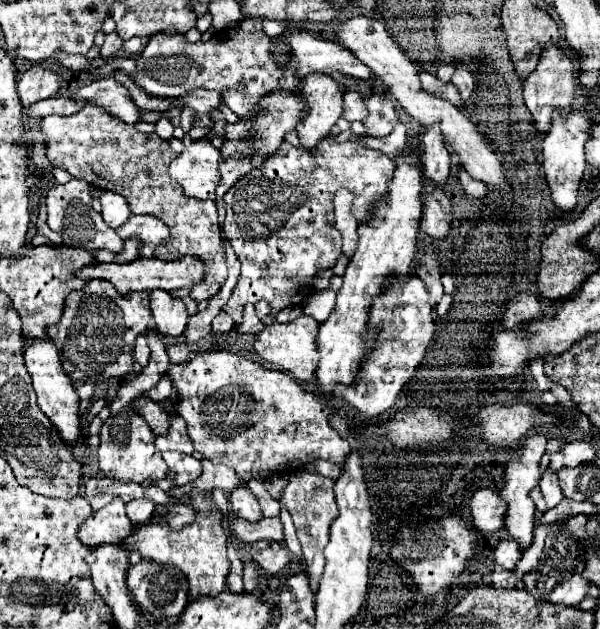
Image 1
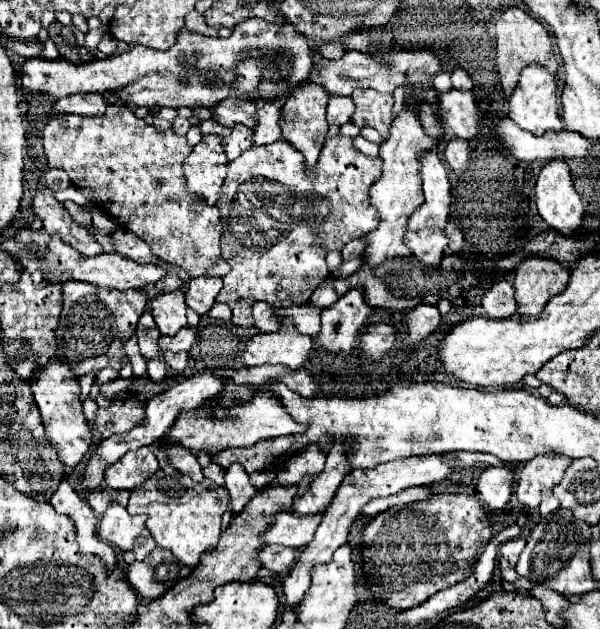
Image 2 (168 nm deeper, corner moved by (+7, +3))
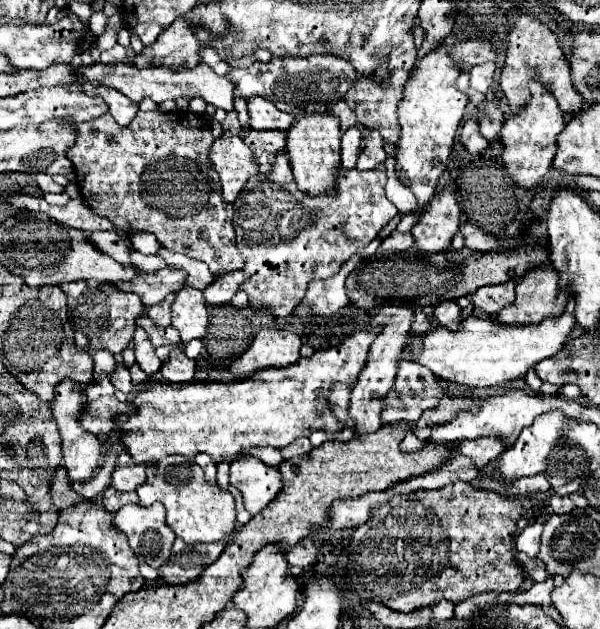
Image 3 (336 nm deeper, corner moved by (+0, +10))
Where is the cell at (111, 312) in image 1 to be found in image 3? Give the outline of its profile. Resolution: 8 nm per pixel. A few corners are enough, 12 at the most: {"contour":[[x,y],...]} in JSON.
{"contour":[[114,284],[60,286],[80,350],[128,348],[142,300]]}

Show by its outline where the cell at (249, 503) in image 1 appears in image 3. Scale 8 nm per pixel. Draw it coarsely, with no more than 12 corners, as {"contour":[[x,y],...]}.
{"contour":[[256,456],[230,464],[230,484],[256,516],[282,476]]}

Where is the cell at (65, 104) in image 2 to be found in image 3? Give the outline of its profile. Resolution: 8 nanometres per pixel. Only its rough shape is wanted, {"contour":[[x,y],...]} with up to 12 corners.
{"contour":[[84,82],[90,96],[102,96],[114,120],[128,126],[138,104],[124,94]]}

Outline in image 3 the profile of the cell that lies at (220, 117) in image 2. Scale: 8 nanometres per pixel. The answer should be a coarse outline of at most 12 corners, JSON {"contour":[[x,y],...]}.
{"contour":[[268,98],[248,100],[256,130],[282,130],[294,116],[278,110]]}

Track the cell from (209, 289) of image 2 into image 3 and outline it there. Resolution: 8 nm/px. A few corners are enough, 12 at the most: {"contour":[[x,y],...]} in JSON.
{"contour":[[228,272],[204,290],[208,304],[228,304],[250,276]]}

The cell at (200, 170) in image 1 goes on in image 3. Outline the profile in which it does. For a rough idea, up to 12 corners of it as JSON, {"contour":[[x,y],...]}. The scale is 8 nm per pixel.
{"contour":[[238,136],[218,138],[210,160],[222,196],[234,202],[258,174],[250,148]]}

